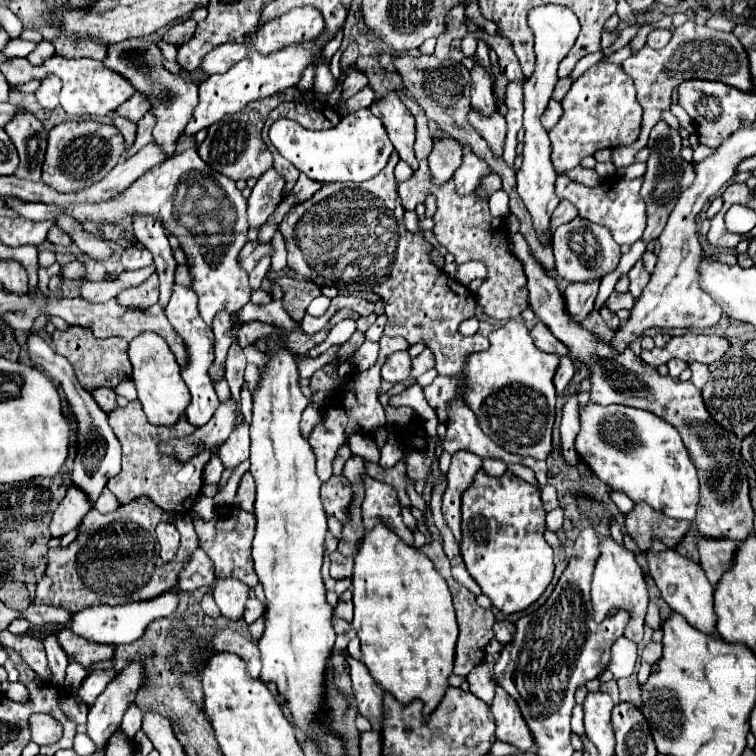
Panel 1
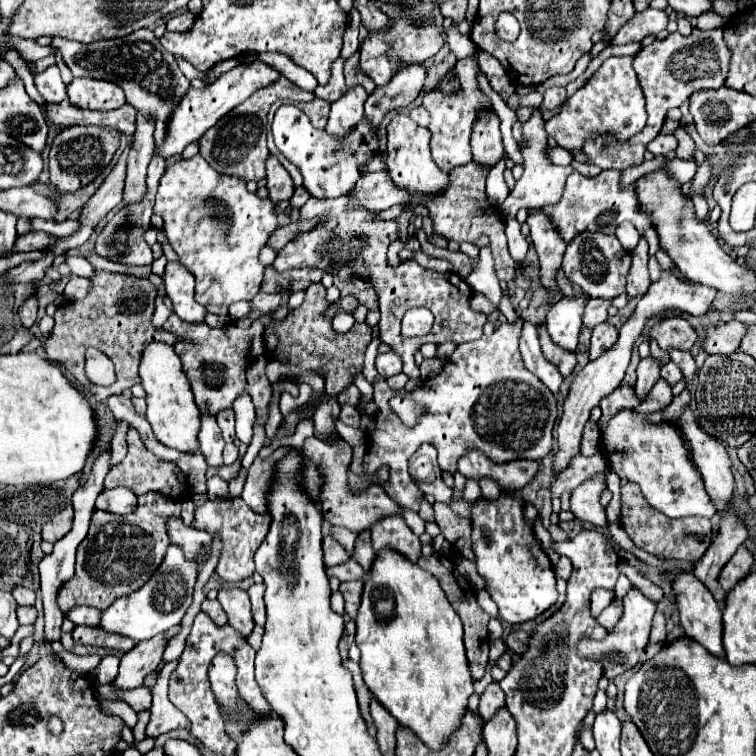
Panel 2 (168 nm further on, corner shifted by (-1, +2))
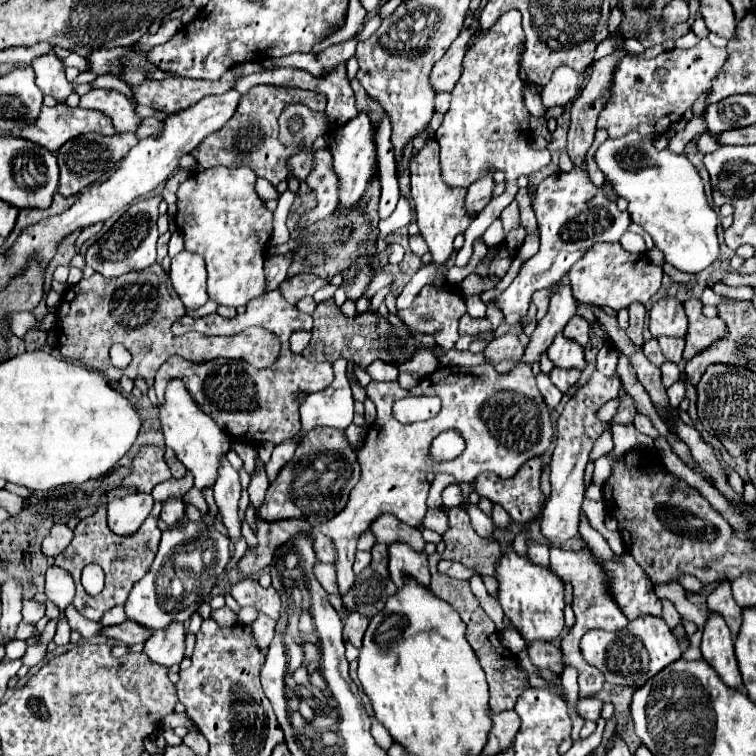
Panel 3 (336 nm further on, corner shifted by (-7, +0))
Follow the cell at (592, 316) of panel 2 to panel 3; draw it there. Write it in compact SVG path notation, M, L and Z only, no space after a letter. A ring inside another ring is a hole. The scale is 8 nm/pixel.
M574 316L572 320L568 320L568 324L566 324L564 330L562 330L564 338L574 340L574 342L580 344L580 346L586 346L586 342L588 342L588 332L590 332L590 324L588 324L584 318L580 318L580 316Z

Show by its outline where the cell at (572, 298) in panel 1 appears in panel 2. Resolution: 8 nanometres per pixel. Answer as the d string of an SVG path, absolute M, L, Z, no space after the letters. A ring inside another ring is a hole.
M564 296L554 302L546 316L546 328L554 342L558 342L566 350L574 350L578 344L578 334L582 328L584 308L590 296Z

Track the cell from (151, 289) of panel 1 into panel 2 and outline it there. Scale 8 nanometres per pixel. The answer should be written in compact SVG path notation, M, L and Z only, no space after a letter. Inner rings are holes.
M96 270L92 292L84 300L66 302L54 314L54 330L46 340L46 354L50 360L60 362L74 378L78 388L94 402L104 402L112 394L122 394L126 388L138 384L138 360L148 340L158 340L158 328L152 328L152 312L156 290L146 278L126 274L112 274ZM88 348L98 348L116 366L116 382L112 386L94 386L84 376L84 354Z

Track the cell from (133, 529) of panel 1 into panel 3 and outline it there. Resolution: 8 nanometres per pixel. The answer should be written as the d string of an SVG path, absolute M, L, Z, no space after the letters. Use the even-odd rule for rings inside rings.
M156 502L152 514L146 518L146 522L142 524L142 528L128 536L128 538L118 538L116 534L112 534L112 530L108 530L106 524L106 505L100 506L98 512L94 516L88 516L84 520L80 520L80 524L74 530L74 540L68 544L68 548L56 558L56 566L64 568L66 572L72 574L74 582L76 582L76 596L74 596L74 606L80 614L84 614L86 618L100 622L100 618L104 616L104 612L108 612L112 606L124 604L132 586L148 572L152 558L156 556L156 546L160 542L160 530L156 526L158 516L160 516L160 502ZM86 564L98 564L102 566L104 574L106 574L106 586L98 596L90 596L86 594L86 590L80 584L80 572Z

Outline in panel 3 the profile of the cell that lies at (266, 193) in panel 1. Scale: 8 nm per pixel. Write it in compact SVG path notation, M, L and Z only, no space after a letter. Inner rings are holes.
M300 152L300 154L292 156L288 160L288 168L290 168L292 176L296 176L298 180L306 180L314 168L314 154L312 152Z

